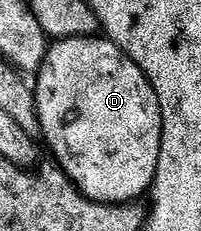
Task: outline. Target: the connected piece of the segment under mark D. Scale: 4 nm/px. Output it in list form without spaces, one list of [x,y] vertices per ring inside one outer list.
[[[99,35],[75,36],[69,40],[55,41],[49,47],[48,56],[35,77],[34,91],[43,143],[46,145],[46,148],[46,143],[48,143],[48,148],[52,151],[53,158],[56,159],[53,161],[66,173],[69,180],[79,188],[84,196],[89,196],[90,199],[97,200],[103,204],[127,204],[139,201],[141,199],[140,195],[143,192],[145,195],[151,189],[152,183],[156,181],[158,158],[162,150],[162,130],[164,129],[162,126],[162,110],[158,106],[158,94],[154,94],[154,86],[150,86],[146,74],[142,74],[140,67],[114,41],[101,38]]]

